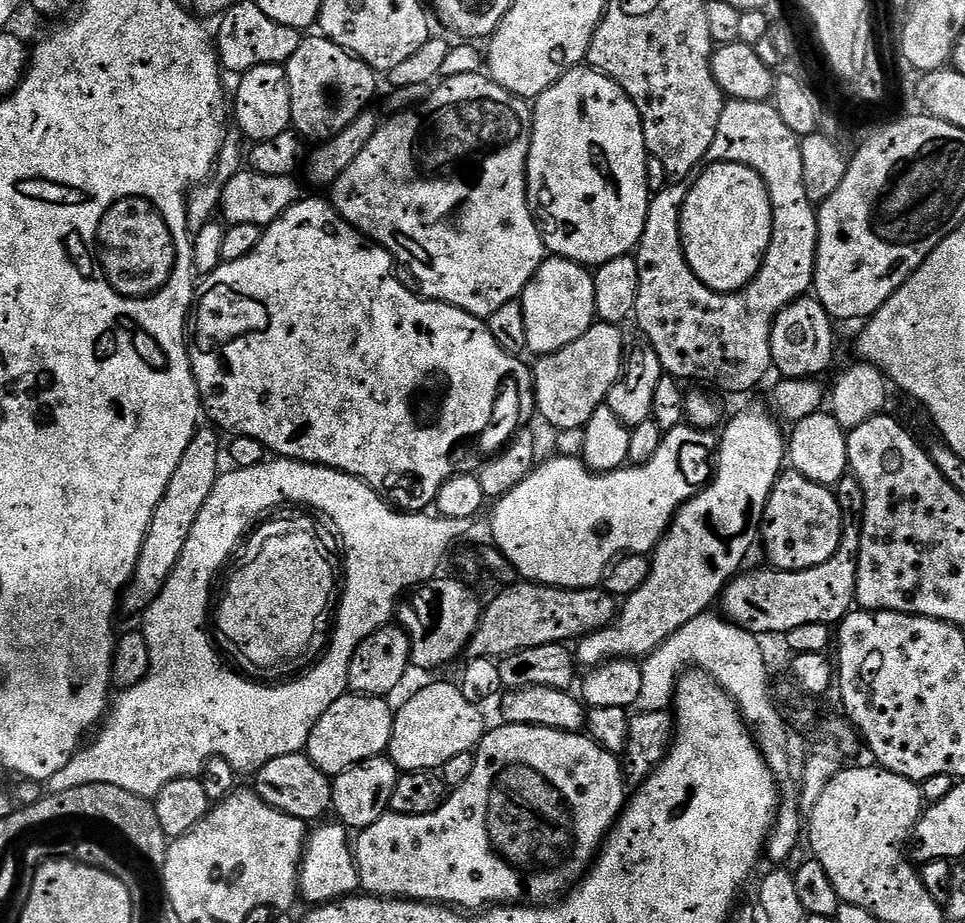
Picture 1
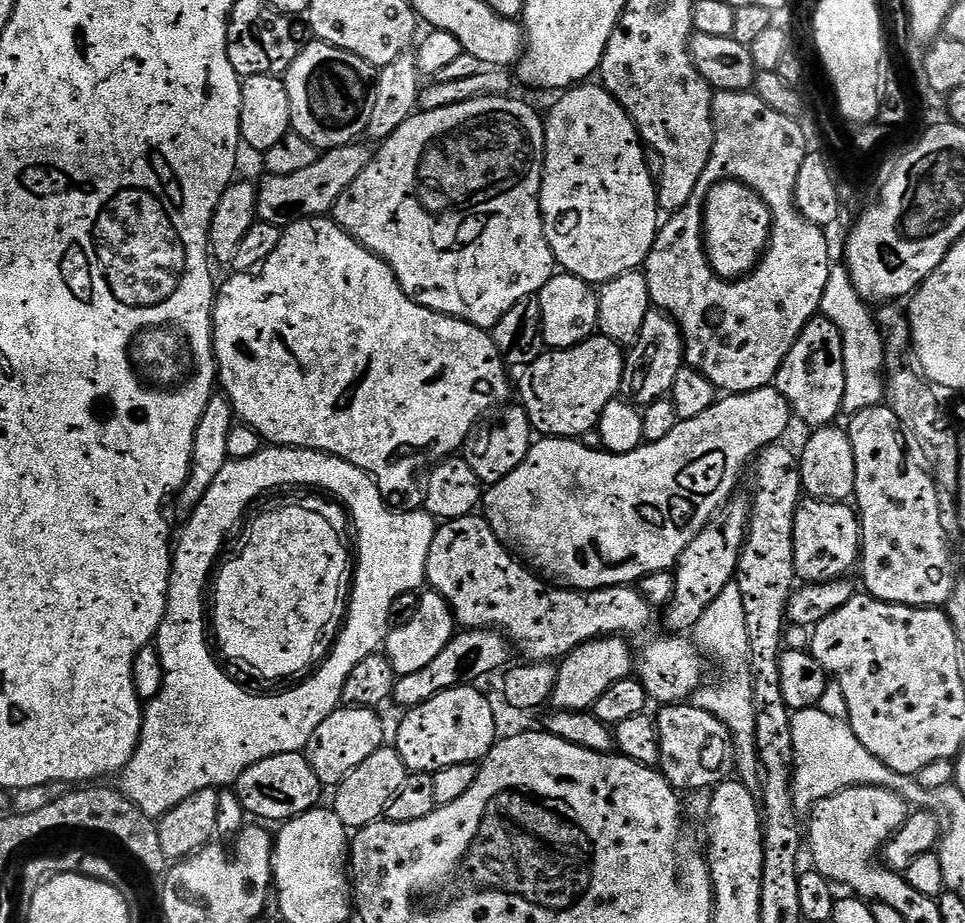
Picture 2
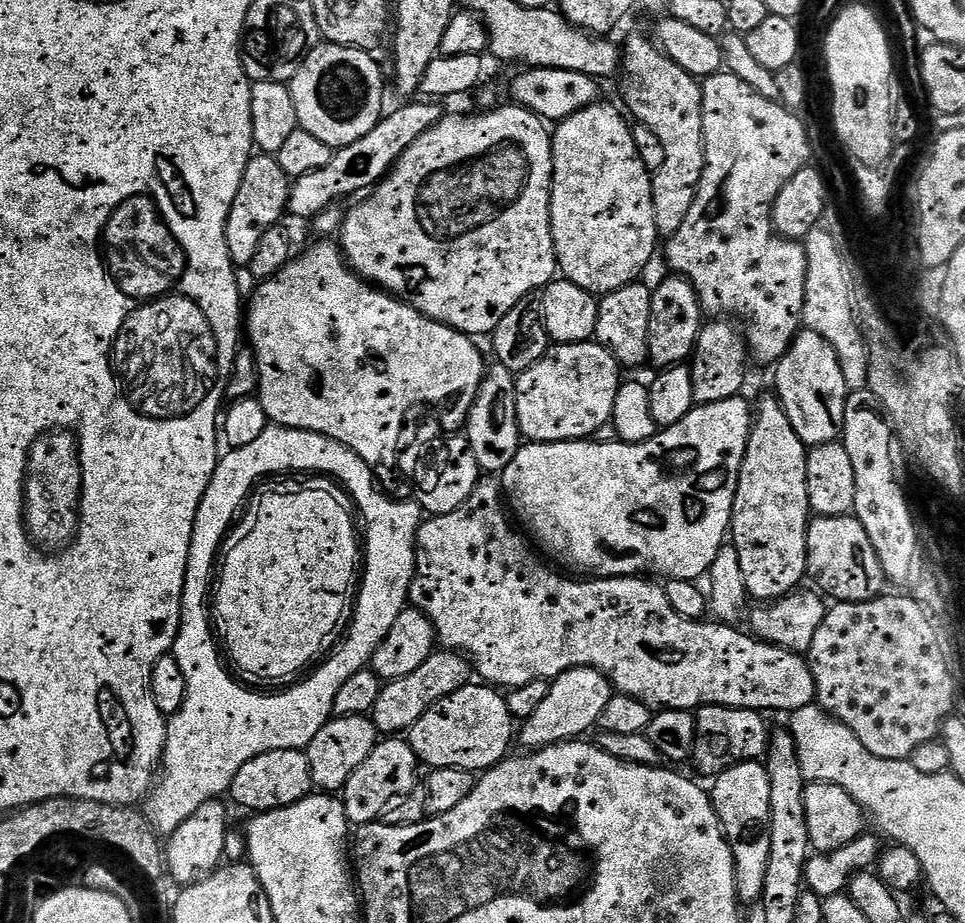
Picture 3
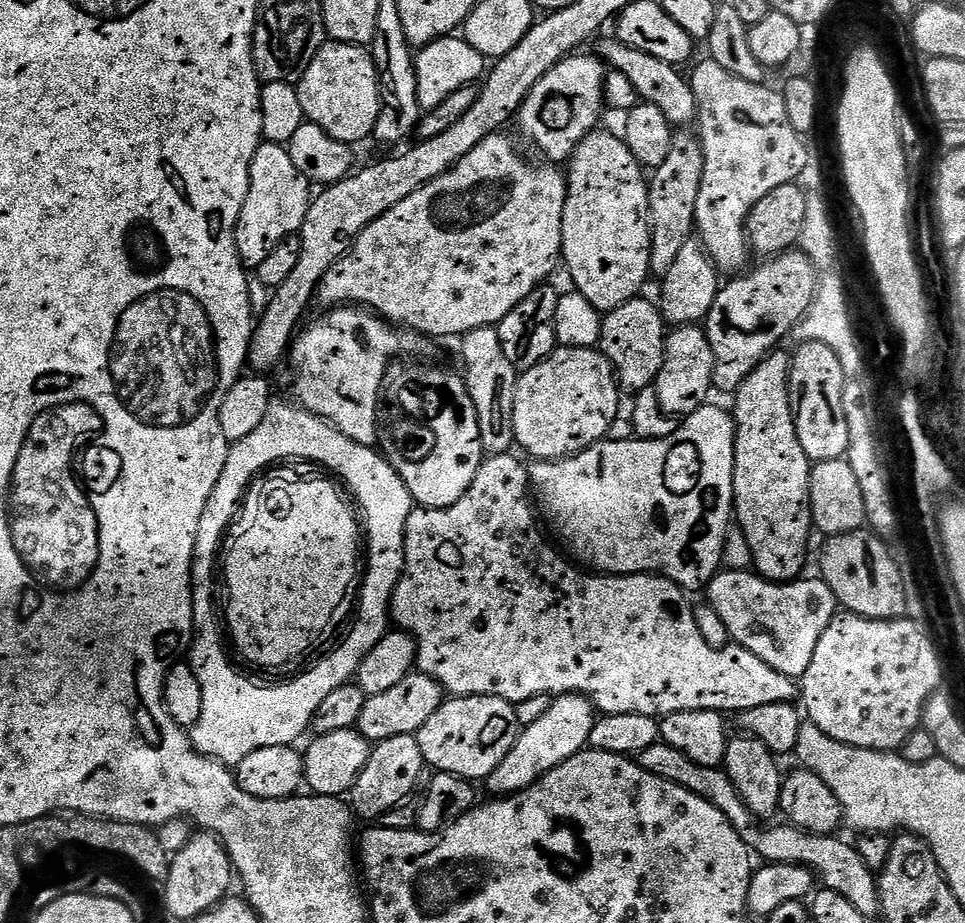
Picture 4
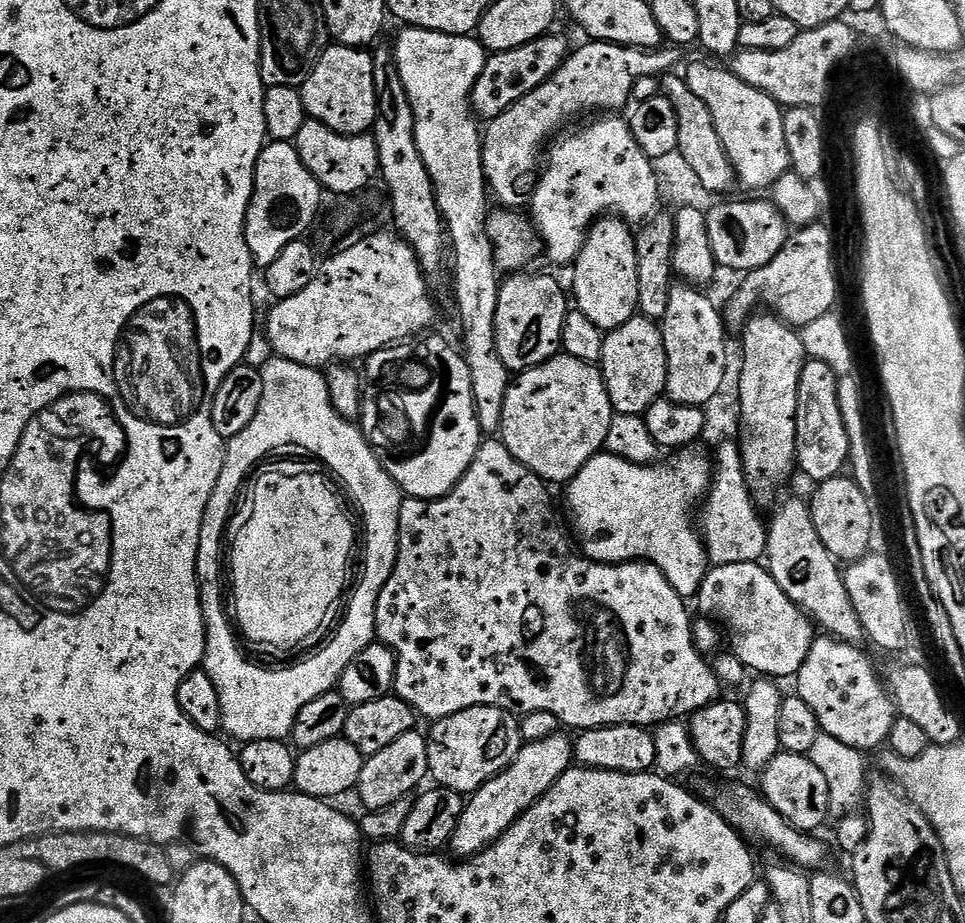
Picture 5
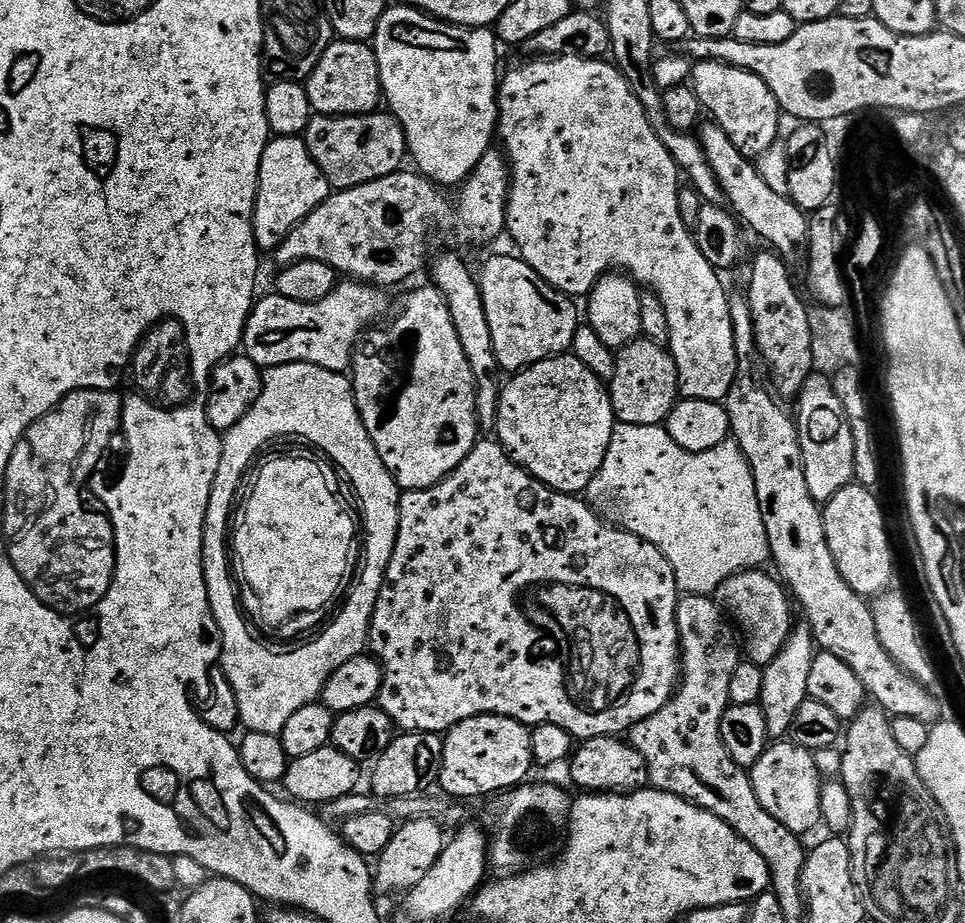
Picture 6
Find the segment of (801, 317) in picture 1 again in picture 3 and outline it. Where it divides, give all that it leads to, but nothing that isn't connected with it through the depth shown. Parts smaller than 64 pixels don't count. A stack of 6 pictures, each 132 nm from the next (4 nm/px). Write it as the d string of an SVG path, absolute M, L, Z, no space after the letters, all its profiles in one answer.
M801 330L784 357L776 361L774 371L774 392L786 410L786 418L790 418L790 426L794 426L794 434L798 434L809 449L817 448L819 444L837 443L844 431L849 390L846 378L842 378L842 366L834 346L830 346L822 334Z

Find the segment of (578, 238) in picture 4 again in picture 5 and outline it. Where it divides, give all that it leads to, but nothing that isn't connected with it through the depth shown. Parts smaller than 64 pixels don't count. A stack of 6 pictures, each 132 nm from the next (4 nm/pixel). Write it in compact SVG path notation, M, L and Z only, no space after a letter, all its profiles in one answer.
M600 218L588 229L588 237L574 265L570 292L575 307L603 333L612 332L638 312L638 254L633 229L619 218Z

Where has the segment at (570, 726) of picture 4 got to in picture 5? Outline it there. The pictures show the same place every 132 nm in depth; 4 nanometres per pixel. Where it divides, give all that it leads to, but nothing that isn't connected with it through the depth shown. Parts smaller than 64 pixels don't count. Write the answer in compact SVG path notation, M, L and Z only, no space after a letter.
M557 734L541 740L529 740L521 747L520 753L514 758L510 766L503 768L497 776L491 776L476 792L467 797L464 812L458 818L458 826L454 830L450 841L450 848L457 852L457 857L474 857L484 848L488 848L506 830L510 830L512 823L519 818L530 806L534 806L546 793L562 778L562 774L574 764L574 744L567 740L564 734Z

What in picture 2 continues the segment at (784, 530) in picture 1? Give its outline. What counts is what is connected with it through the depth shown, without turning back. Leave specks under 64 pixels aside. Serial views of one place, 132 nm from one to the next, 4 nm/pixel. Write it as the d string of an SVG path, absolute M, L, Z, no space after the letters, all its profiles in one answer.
M801 499L792 518L792 542L794 546L794 566L796 575L804 582L838 580L849 575L848 571L857 567L860 559L860 518L857 509L848 502L831 500Z

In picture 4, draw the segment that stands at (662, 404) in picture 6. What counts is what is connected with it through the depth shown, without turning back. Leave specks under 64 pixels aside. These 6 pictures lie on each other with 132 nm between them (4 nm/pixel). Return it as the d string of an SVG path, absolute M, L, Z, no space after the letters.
M637 298L618 306L618 310L607 313L602 319L602 334L599 351L612 363L616 383L624 394L635 394L653 387L662 370L666 323L660 309L645 298Z

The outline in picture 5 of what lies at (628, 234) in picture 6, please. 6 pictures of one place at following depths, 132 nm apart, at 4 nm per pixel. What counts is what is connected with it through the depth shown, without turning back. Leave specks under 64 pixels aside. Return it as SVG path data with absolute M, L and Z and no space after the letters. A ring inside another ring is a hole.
M601 115L597 124L557 139L552 153L547 153L544 173L542 168L530 201L530 219L540 233L543 251L556 264L575 265L588 229L605 214L640 226L661 207L662 181L657 169L635 140L629 121L620 116ZM676 286L672 289L662 331L668 355L666 396L675 404L703 408L721 388L726 373L726 344L730 336L724 333L724 320L719 311L716 300L699 287Z

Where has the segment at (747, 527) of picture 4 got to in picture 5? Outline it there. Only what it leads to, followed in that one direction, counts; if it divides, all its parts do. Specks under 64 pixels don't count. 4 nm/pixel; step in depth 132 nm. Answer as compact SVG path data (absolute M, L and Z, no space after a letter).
M775 314L760 315L753 315L747 321L749 324L745 326L742 336L745 362L741 374L742 431L738 443L752 499L757 505L763 506L777 503L776 491L798 468L798 382L802 382L802 370L810 357L797 329L784 323Z

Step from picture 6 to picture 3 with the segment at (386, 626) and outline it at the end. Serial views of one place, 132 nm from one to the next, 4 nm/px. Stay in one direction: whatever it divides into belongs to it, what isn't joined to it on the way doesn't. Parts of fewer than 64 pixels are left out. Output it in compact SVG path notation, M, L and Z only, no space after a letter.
M484 474L481 475L475 490L470 494L470 498L466 498L466 502L462 502L458 510L445 516L432 516L425 519L416 535L416 576L412 579L411 607L420 609L432 619L432 624L436 627L436 639L441 649L459 652L470 658L478 676L480 672L479 679L483 683L495 686L500 690L511 690L518 686L526 686L526 682L534 682L535 680L551 682L571 668L593 668L611 680L612 687L617 693L638 698L643 704L656 710L670 708L695 710L703 708L706 704L717 704L727 708L749 708L765 714L771 714L771 712L791 714L802 710L803 707L810 707L817 703L814 674L807 659L801 653L792 652L789 648L779 648L778 645L769 644L760 638L755 640L754 637L739 632L739 627L730 624L719 622L704 624L705 622L700 620L682 618L682 614L678 614L670 606L670 598L664 592L663 587L648 578L613 576L611 578L572 578L576 580L567 580L566 577L551 572L543 564L545 561L535 551L532 553L528 549L529 541L523 535L520 537L512 529L513 521L511 519L508 521L504 517L504 508L506 512L506 504L502 499L501 481L491 475Z

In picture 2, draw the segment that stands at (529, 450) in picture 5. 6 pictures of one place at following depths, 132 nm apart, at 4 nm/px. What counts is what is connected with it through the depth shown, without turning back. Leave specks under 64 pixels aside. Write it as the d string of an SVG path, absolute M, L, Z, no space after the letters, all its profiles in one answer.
M593 334L589 340L576 344L572 348L545 350L533 364L523 369L520 380L519 403L528 413L528 420L533 429L544 438L578 438L584 431L597 427L602 410L611 400L617 399L620 384L624 381L624 358L626 352L613 340L605 336Z

